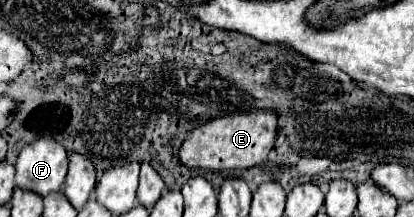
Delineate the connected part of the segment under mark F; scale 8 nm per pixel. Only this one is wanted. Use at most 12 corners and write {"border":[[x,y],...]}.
{"border":[[56,141],[26,145],[16,187],[46,197],[64,185],[68,155]]}

